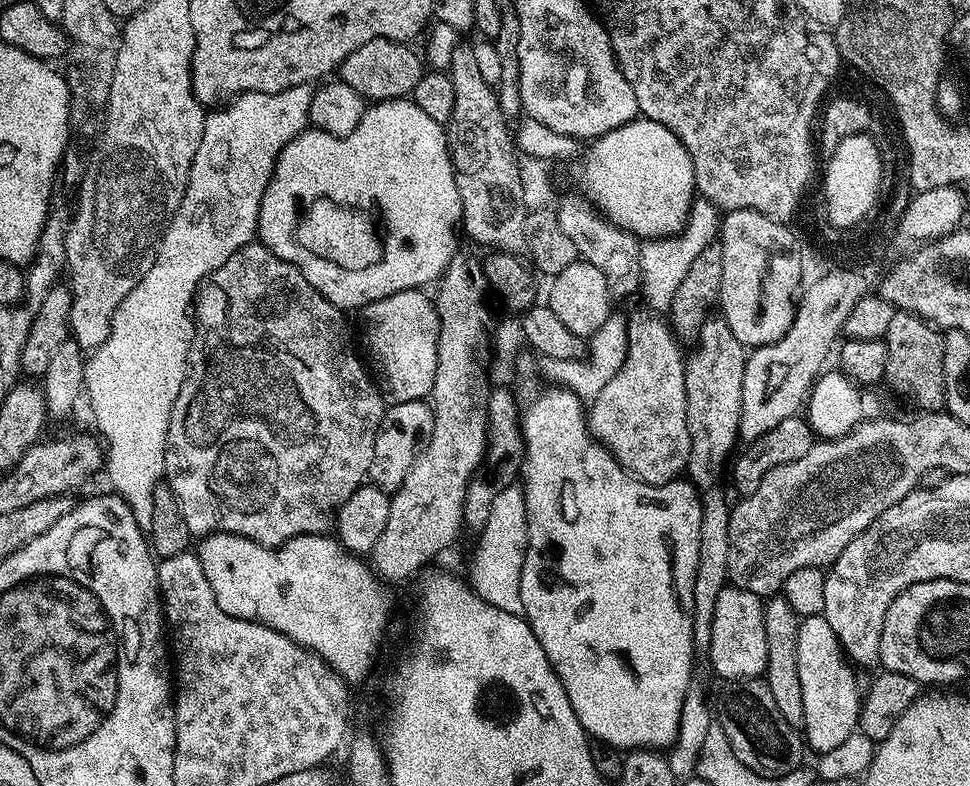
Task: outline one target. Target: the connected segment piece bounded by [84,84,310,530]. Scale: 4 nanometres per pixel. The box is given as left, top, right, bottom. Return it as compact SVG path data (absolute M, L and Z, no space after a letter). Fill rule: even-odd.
M295 84L286 90L277 92L242 92L235 100L209 111L204 117L204 133L202 142L198 142L198 154L194 154L194 162L190 166L190 178L186 186L186 194L178 206L178 210L172 215L172 221L164 228L164 236L156 246L156 257L146 270L146 278L122 298L118 310L112 319L110 334L102 346L98 346L96 351L87 357L84 366L84 392L86 393L86 404L92 407L92 416L96 419L96 424L100 427L99 435L106 445L106 472L108 468L108 480L112 483L111 491L115 495L122 497L126 506L134 514L138 526L145 530L151 528L154 518L154 490L164 480L164 459L166 458L166 434L170 426L170 410L174 410L174 402L178 398L178 390L182 390L182 382L188 374L188 351L192 345L192 333L194 331L194 316L190 309L194 304L196 290L200 283L204 281L211 272L218 270L230 254L234 254L242 246L253 243L257 239L256 226L258 224L258 210L262 202L262 194L266 190L269 181L272 180L272 173L276 171L276 160L280 157L280 151L294 139L298 133L309 127L308 110L310 108L310 88L308 84Z

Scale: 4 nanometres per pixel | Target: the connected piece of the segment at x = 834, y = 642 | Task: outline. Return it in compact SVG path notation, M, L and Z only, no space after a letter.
M821 614L818 616L806 616L801 619L798 630L798 679L802 681L802 706L806 710L804 715L803 739L807 747L819 754L826 750L834 750L850 734L857 731L860 723L860 702L862 694L855 685L855 671L840 647L834 630L830 630L830 622Z

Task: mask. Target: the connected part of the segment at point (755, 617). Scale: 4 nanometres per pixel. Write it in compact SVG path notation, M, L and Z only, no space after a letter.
M725 586L714 602L714 622L710 630L710 646L706 659L721 676L721 681L755 680L766 670L765 601L750 590Z

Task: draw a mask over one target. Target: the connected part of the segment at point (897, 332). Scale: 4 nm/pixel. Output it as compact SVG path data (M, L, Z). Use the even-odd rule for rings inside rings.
M897 310L894 318L890 318L890 330L886 330L883 342L886 346L886 384L912 400L920 412L941 411L945 407L944 338L941 329L914 314Z

